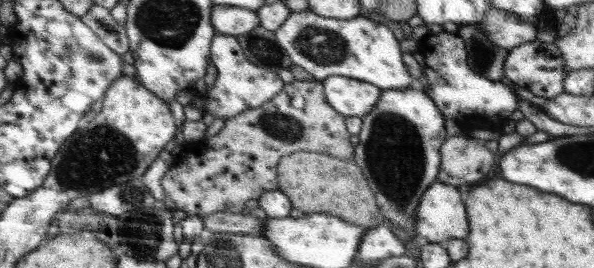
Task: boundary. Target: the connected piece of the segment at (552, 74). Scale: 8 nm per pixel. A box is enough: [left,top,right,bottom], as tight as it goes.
[503,40,572,100]

